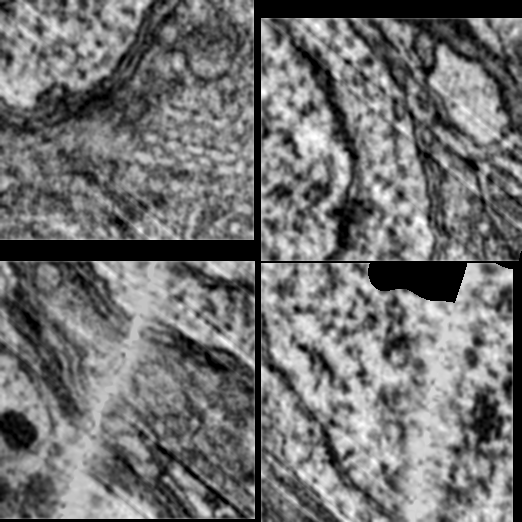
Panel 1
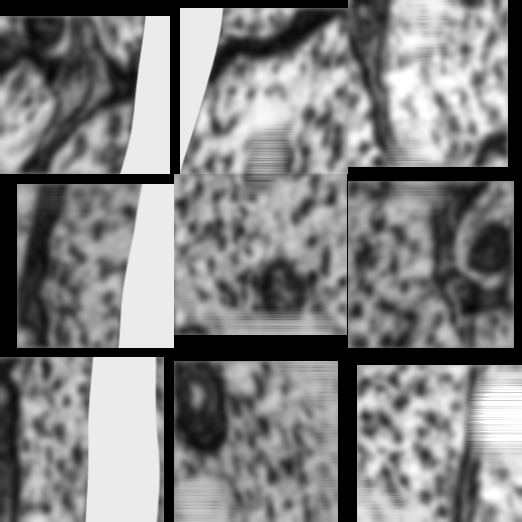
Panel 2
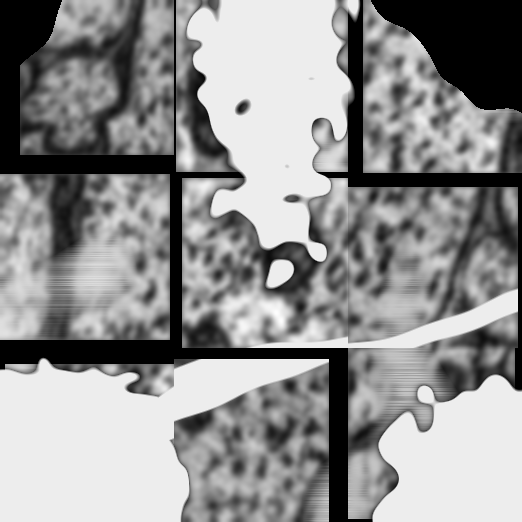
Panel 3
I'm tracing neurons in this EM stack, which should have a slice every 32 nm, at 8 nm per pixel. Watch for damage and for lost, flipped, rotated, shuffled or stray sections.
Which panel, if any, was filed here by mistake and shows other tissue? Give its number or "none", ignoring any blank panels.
1

